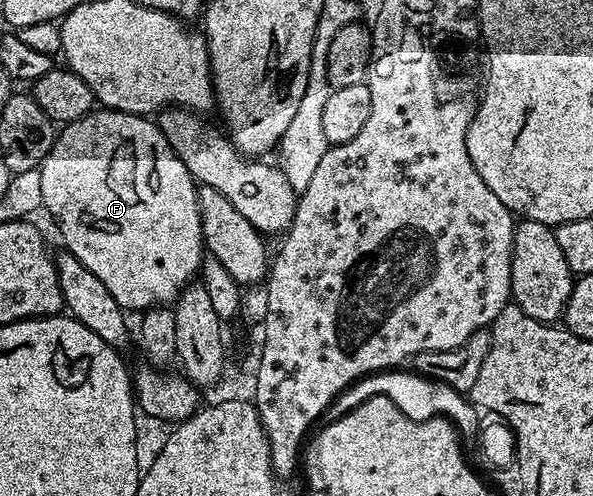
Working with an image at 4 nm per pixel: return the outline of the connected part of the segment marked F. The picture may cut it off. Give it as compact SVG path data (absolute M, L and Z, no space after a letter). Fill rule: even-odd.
M105 107L95 108L87 117L82 117L78 121L72 121L69 125L61 126L60 132L54 138L54 146L47 157L44 158L40 166L42 174L40 175L40 195L42 196L42 209L50 212L58 220L58 229L62 232L62 241L65 252L76 255L108 291L116 299L116 303L124 311L138 309L145 311L162 307L167 303L174 303L178 300L179 293L186 288L188 282L198 273L198 268L202 265L204 258L204 246L202 244L201 213L198 206L197 193L199 186L196 184L193 175L180 163L176 151L164 139L164 135L158 130L157 124L149 116L136 113L121 113L115 109Z

